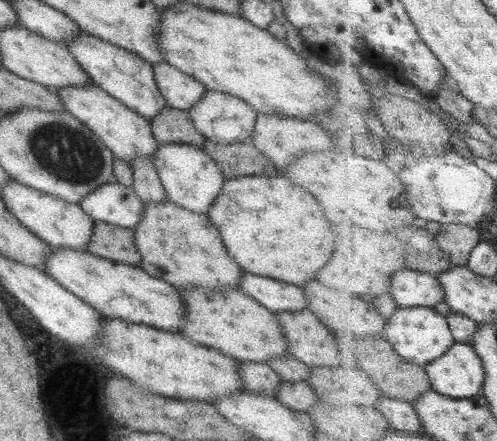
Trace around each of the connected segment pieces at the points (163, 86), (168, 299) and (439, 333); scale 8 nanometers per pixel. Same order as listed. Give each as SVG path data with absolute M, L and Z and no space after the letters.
M165 62L152 64L155 85L169 107L187 110L206 89L203 84Z
M61 246L53 249L44 258L42 265L44 266L42 271L46 275L105 317L176 333L178 326L184 323L182 298L176 288L164 280L147 274L137 265L116 263L92 255L86 250Z
M397 307L389 317L384 336L389 338L394 349L411 365L426 367L435 359L441 358L456 343L454 333L446 316L438 314L433 307Z

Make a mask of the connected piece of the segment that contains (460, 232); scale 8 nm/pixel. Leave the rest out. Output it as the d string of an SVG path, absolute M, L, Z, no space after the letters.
M443 224L435 235L440 247L450 255L455 265L465 266L481 236L469 225Z

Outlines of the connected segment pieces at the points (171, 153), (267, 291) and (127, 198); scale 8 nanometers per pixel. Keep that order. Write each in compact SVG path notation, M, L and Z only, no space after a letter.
M161 143L152 156L166 200L185 210L206 214L225 180L215 161L205 152L189 144Z
M247 271L242 272L238 284L241 293L250 296L273 313L307 308L307 300L303 298L299 286L283 284L279 280L257 276Z
M117 181L90 190L78 205L92 219L130 229L138 224L144 207L131 186L123 186Z

